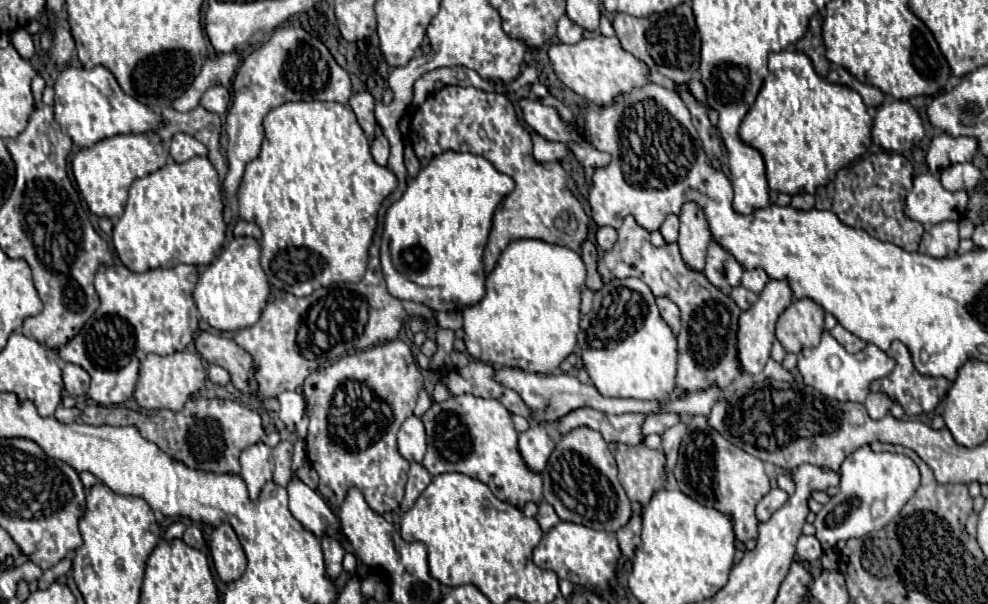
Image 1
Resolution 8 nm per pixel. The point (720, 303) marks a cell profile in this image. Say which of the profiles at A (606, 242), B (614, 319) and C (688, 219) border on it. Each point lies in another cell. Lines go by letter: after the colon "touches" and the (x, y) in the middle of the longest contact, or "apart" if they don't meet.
A: touches (613, 244)
B: touches (638, 278)
C: touches (685, 262)

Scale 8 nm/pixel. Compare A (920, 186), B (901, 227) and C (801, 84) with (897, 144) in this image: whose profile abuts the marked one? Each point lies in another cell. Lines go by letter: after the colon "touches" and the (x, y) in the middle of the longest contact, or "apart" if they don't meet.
A: apart
B: touches (894, 152)
C: touches (871, 127)

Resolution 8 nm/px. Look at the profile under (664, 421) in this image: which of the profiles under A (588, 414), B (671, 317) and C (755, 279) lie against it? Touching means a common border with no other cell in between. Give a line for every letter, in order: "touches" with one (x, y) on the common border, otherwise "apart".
A: touches (640, 428)
B: apart
C: apart

